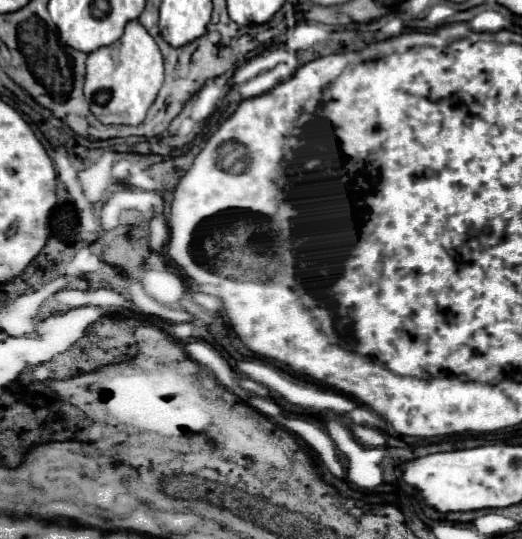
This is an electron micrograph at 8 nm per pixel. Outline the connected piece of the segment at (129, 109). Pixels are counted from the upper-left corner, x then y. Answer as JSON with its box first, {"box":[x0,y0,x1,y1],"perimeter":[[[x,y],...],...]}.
{"box":[84,21,164,125],"perimeter":[[[130,21],[124,35],[110,47],[88,55],[84,95],[94,117],[104,125],[140,125],[164,81],[164,61],[156,41],[138,23]]]}

